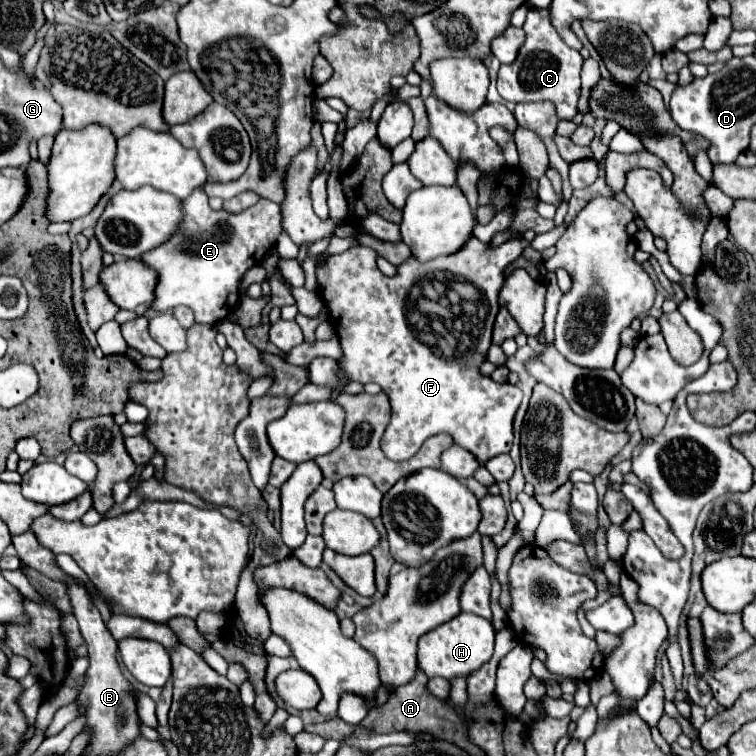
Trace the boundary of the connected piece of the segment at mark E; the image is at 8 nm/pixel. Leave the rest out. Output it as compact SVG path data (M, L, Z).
M194 189L192 195L182 201L182 223L178 225L178 231L174 231L162 247L146 251L146 255L140 257L142 263L156 271L158 283L152 309L164 313L184 305L194 311L196 323L214 325L216 321L226 319L238 305L242 275L262 261L276 245L280 233L280 207L274 201L260 199L242 213L228 213L224 209L214 211L208 205L204 189Z

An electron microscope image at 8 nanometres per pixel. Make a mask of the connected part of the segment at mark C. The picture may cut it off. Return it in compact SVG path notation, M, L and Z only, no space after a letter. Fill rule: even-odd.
M530 9L526 23L526 41L514 63L502 65L498 71L498 93L506 101L550 101L558 119L572 119L578 113L582 55L570 49L550 23L548 9Z

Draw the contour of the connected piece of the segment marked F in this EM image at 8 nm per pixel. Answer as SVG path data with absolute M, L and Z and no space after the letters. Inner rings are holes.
M472 235L470 243L466 243L466 247L458 251L458 255L444 255L430 263L418 263L414 257L410 257L398 267L398 273L394 277L386 277L376 267L376 251L372 247L356 243L344 253L328 255L326 263L322 263L322 267L316 267L318 289L328 307L328 319L334 325L344 351L344 359L340 361L340 365L352 381L374 381L390 397L392 421L382 437L382 451L388 459L410 459L420 449L420 445L436 433L454 437L454 443L470 451L480 463L486 463L500 453L510 453L514 439L514 415L522 403L522 391L516 385L496 383L490 377L482 377L478 373L478 367L486 359L486 351L492 341L492 325L500 309L498 295L504 283L502 269L518 259L524 247L526 245L512 245L512 241L492 247ZM408 319L476 319L470 349L460 357L446 359L444 355L422 343L412 325L408 329Z

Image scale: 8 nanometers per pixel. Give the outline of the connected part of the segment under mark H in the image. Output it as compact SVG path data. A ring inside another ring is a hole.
M460 613L448 623L428 631L418 641L418 667L426 673L426 677L468 677L476 669L480 669L494 653L494 627L488 619L482 619L474 613Z

